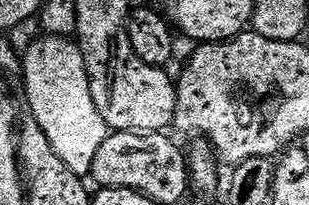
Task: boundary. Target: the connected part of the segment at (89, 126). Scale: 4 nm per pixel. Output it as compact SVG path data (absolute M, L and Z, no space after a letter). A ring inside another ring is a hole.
M57 74L65 82L41 82L41 90L33 90L33 98L27 103L28 113L43 128L47 140L51 140L51 148L55 148L55 156L63 160L71 168L71 172L82 176L93 173L95 156L99 148L103 148L105 139L111 131L105 124L99 108L95 108L95 100L91 96L89 74Z

